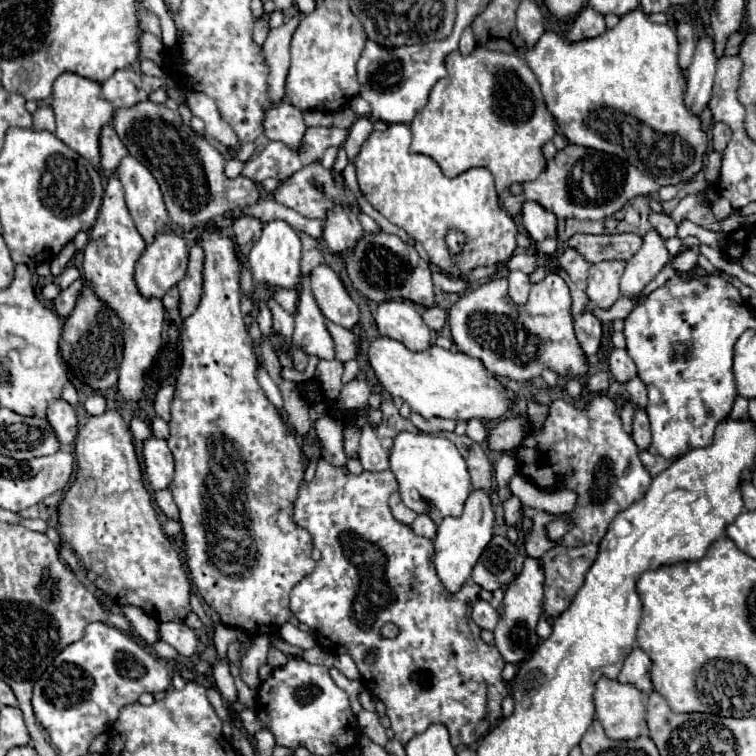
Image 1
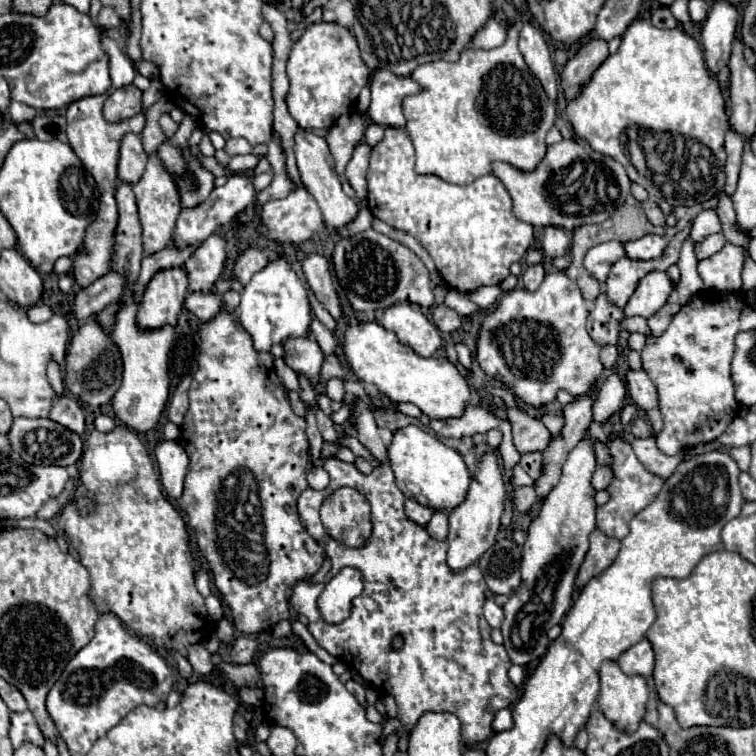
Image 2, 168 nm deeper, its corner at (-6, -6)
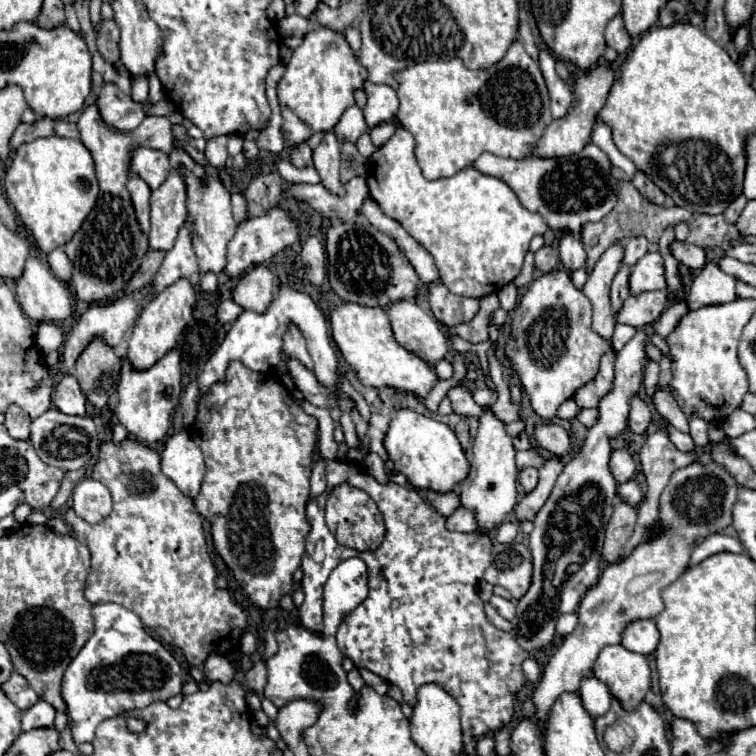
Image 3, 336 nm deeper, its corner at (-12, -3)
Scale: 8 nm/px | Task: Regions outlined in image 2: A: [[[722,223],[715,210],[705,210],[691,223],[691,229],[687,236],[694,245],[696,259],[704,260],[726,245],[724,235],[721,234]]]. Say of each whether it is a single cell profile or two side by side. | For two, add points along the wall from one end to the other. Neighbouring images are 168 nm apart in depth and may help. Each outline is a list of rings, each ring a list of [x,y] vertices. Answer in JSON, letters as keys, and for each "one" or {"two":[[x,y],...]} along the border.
{"A":{"two":[[720,231],[710,233],[693,243]]}}

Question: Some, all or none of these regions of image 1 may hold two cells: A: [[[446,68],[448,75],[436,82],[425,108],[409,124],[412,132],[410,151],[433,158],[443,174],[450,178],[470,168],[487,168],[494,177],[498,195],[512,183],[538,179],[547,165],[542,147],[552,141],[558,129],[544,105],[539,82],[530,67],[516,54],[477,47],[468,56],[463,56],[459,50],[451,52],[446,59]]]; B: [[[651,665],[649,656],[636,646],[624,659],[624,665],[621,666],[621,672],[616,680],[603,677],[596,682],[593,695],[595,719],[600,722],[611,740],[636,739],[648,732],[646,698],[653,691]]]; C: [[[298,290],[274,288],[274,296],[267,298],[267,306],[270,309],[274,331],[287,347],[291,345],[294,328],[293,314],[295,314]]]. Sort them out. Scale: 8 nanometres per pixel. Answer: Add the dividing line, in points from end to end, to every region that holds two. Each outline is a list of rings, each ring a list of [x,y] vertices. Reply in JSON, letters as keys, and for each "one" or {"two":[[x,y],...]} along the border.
{"A":"one","B":{"two":[[616,679],[623,683],[634,685],[647,696]]},"C":{"two":[[274,296],[282,306],[292,314]]}}

